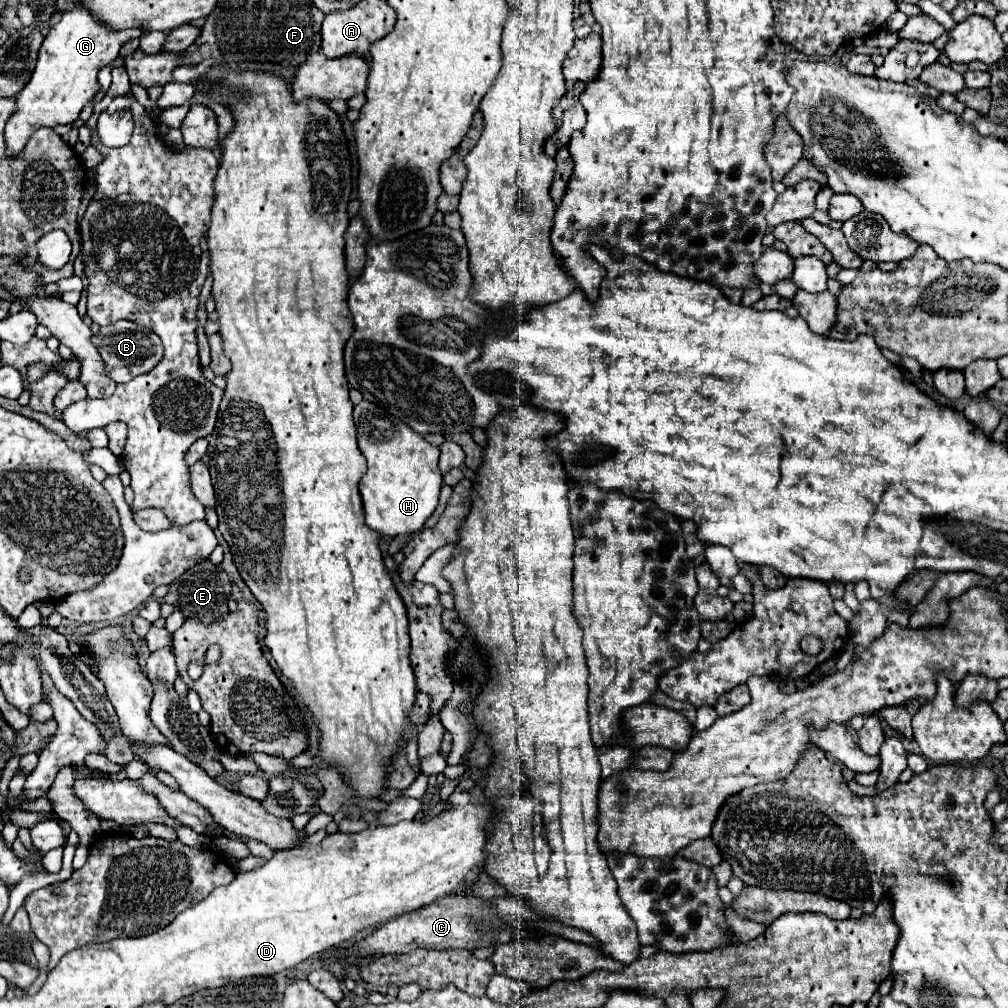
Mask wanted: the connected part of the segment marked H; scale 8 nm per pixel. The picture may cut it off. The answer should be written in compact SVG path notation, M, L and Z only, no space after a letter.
M360 401L354 405L354 421L358 429L358 447L368 461L368 471L360 481L366 525L380 537L396 537L416 533L438 505L442 473L438 469L438 447L430 445L422 435L408 429L400 419L384 419L384 409L374 403Z

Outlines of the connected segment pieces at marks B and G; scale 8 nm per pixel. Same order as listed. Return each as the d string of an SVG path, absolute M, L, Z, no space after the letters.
M118 321L114 325L100 327L98 335L92 337L92 343L102 355L104 371L116 383L128 383L130 379L152 371L152 367L156 367L158 361L162 361L164 357L164 347L162 347L160 337L152 329L132 323L132 321Z
M74 7L72 11L66 11L60 21L50 29L46 35L38 63L34 69L34 77L28 81L28 85L14 97L16 109L12 117L6 123L6 155L16 157L24 151L24 143L28 137L40 129L40 127L56 127L74 123L88 101L94 99L94 95L100 91L98 85L98 73L102 67L112 63L118 57L120 47L140 37L144 31L140 29L126 29L126 31L108 31L102 23L96 21L86 9Z

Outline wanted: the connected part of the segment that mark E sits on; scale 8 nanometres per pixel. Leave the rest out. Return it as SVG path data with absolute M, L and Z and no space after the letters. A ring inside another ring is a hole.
M202 561L180 577L182 585L178 587L180 597L176 607L184 613L186 619L196 617L204 623L228 613L226 599L230 597L232 583L220 565Z

